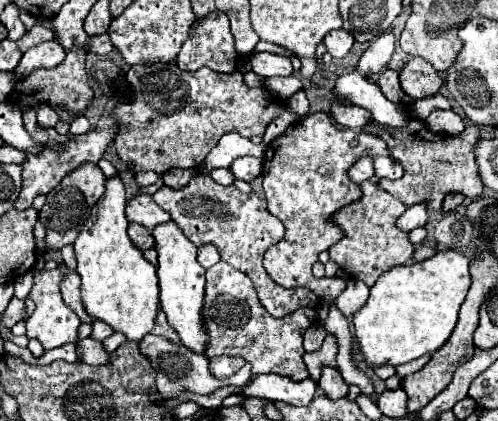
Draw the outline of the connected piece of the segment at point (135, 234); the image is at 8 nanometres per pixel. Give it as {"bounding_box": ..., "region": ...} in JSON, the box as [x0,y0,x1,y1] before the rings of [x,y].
{"bounding_box":[128,223,154,251],"region":[[[130,223],[128,235],[130,235],[132,243],[134,243],[140,251],[146,251],[146,249],[152,249],[152,247],[154,247],[154,237],[152,237],[152,233],[150,233],[146,227],[140,227],[140,225],[136,225],[136,223]]]}

